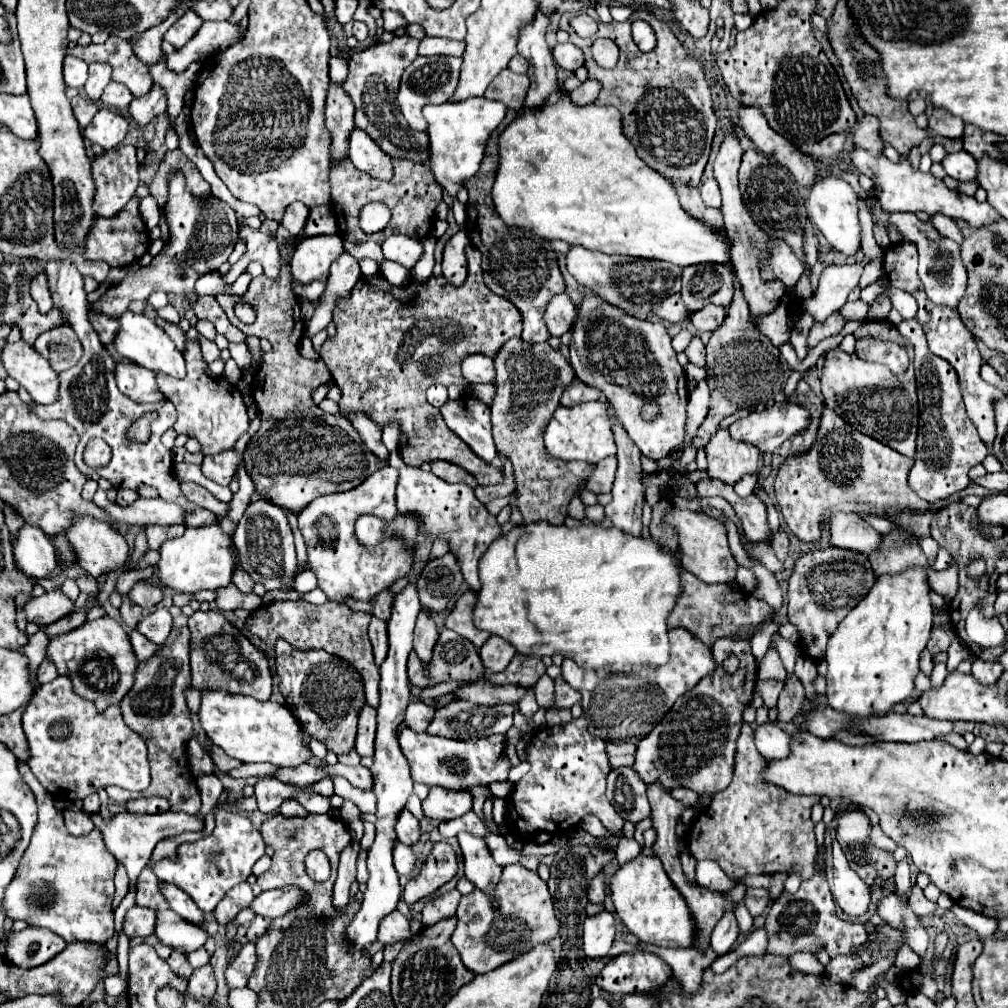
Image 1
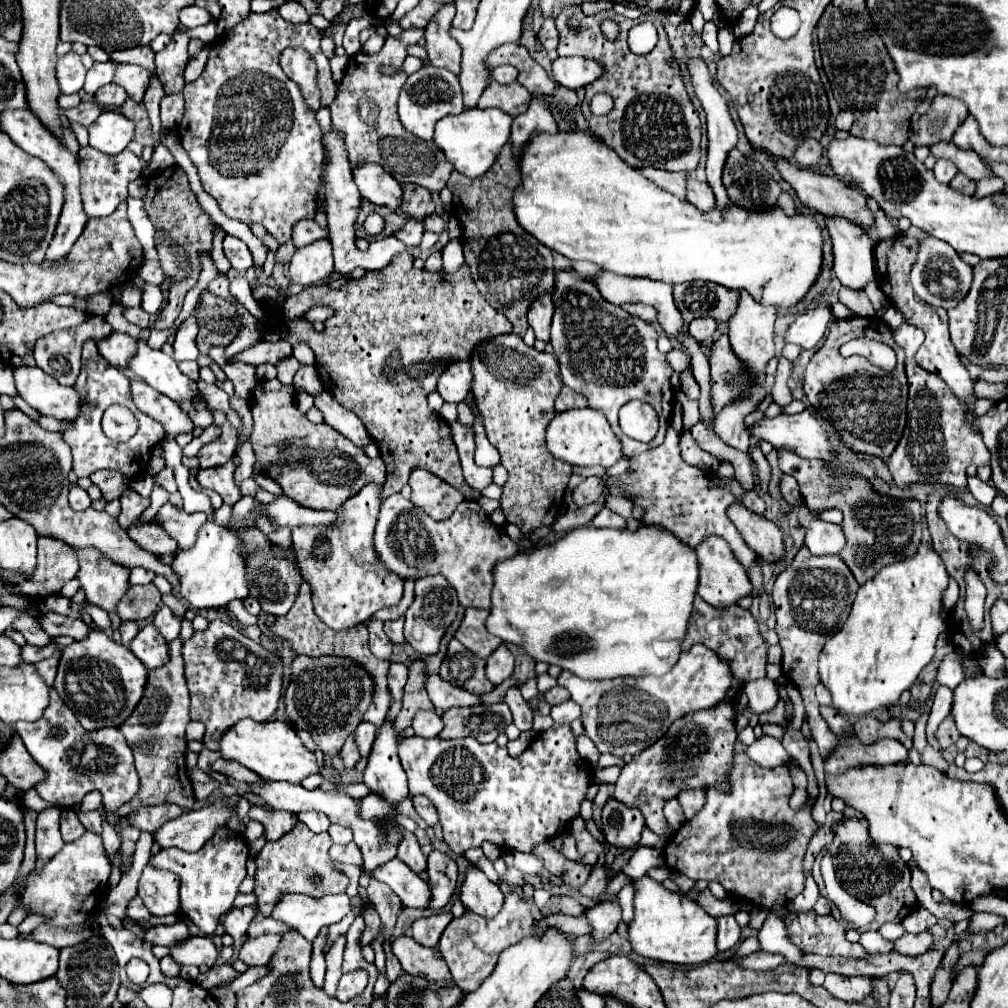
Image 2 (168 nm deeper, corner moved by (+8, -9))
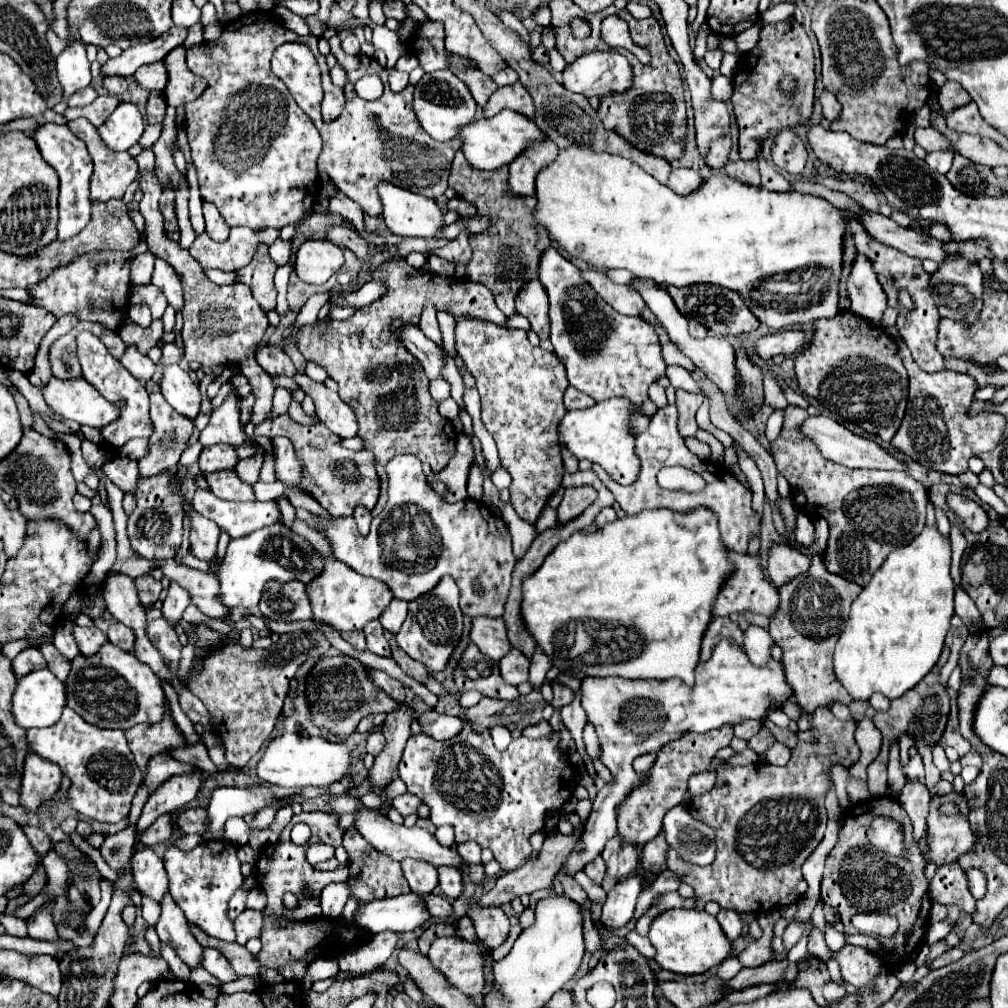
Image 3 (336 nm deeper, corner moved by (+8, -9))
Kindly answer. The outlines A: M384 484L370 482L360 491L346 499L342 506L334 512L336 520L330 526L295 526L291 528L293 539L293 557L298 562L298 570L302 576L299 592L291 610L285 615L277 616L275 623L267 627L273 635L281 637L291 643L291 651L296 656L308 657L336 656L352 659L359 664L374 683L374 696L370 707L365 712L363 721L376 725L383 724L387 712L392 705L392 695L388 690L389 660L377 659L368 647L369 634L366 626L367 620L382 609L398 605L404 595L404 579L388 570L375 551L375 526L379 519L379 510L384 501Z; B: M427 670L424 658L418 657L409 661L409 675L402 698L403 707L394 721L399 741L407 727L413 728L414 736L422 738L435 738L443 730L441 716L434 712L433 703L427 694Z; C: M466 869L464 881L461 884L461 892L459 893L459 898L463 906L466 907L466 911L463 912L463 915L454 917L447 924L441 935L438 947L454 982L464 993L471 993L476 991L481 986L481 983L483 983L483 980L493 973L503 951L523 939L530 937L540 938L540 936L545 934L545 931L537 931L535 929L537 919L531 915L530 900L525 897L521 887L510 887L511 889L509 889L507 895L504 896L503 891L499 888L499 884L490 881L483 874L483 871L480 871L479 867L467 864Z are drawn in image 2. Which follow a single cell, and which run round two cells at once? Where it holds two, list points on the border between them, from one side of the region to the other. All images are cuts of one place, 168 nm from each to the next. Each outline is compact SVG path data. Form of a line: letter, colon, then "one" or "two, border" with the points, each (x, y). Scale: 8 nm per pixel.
A: two, border (302, 580), (310, 589), (314, 613), (322, 622), (336, 630), (360, 622), (365, 624)
B: two, border (432, 710), (420, 710), (412, 718), (410, 726)
C: two, border (504, 896), (500, 910), (491, 918), (484, 918), (480, 914), (466, 910)

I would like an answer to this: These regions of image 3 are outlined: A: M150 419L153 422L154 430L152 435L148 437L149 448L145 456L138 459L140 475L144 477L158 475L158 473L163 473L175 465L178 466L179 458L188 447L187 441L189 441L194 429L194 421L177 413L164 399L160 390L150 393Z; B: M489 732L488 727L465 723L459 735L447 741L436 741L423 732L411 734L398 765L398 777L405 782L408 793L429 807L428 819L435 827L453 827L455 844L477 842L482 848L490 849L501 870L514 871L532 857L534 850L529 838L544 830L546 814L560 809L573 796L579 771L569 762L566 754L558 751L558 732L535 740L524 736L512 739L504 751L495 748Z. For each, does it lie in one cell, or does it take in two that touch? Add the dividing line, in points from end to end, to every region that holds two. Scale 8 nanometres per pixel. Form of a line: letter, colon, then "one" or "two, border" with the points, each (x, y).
A: one
B: one

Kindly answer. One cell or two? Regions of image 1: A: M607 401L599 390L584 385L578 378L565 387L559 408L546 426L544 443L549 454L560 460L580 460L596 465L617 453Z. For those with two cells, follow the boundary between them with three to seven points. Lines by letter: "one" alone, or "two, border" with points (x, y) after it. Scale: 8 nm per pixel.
A: two, border (603, 398), (585, 401), (572, 406), (559, 405)

